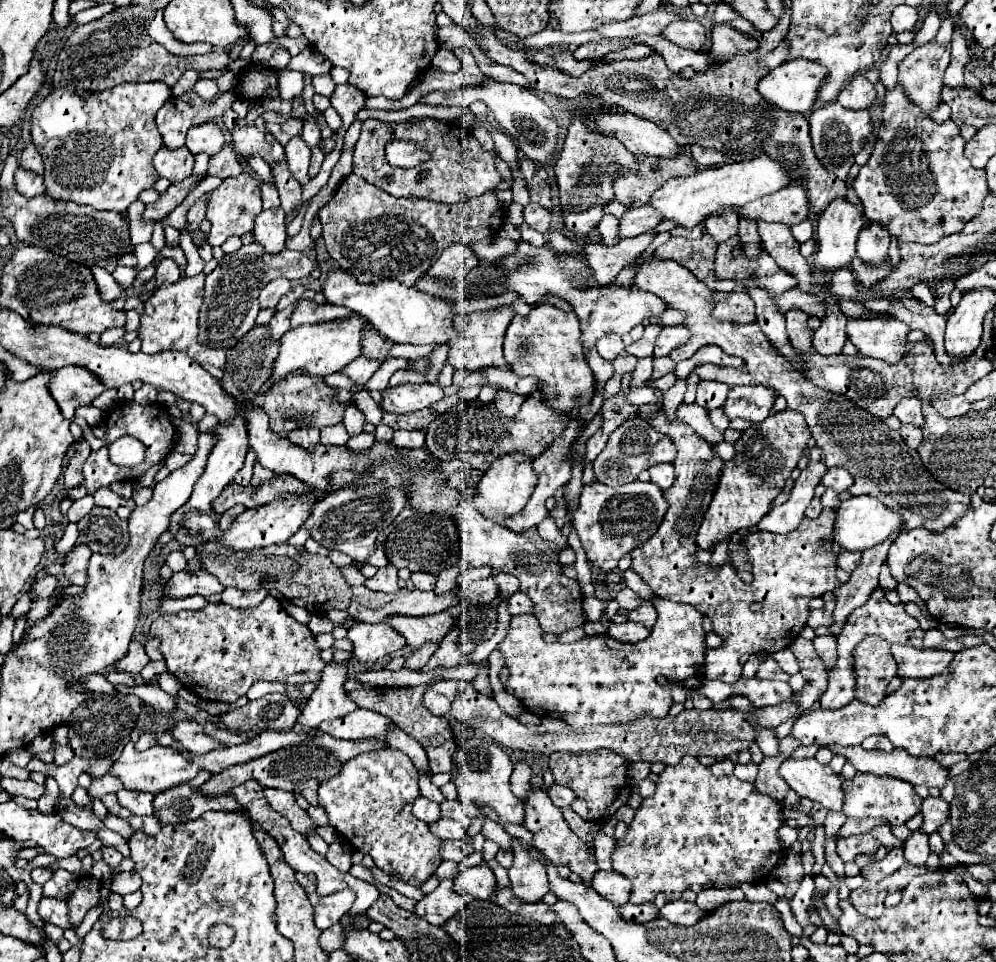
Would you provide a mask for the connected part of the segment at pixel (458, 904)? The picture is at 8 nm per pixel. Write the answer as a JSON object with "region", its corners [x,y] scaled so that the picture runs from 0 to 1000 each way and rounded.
{"region":[[[444,914],[442,920],[426,930],[416,943],[416,949],[434,962],[446,962],[454,951],[458,951],[470,939],[468,930],[460,930],[454,924],[454,916]]]}

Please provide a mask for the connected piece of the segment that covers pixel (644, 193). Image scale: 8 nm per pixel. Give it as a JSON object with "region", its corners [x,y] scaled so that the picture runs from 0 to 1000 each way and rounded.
{"region":[[[683,159],[677,165],[667,163],[641,163],[643,174],[639,178],[627,178],[616,188],[618,207],[627,215],[645,215],[653,203],[675,184],[691,184],[699,180],[699,169],[693,161]]]}

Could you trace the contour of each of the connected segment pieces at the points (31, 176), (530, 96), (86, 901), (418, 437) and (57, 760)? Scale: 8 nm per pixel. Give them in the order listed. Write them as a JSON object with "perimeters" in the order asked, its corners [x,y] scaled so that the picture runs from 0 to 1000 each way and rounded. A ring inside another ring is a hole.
{"perimeters":[[[[22,174],[16,176],[16,182],[14,182],[14,190],[16,190],[16,199],[20,203],[24,203],[26,207],[32,207],[36,203],[44,203],[46,196],[44,196],[44,188],[40,182],[32,180],[32,178],[26,178]]],[[[492,84],[488,88],[482,90],[464,90],[460,95],[434,95],[426,101],[422,101],[422,107],[430,107],[430,109],[462,109],[462,111],[470,111],[474,105],[486,105],[500,132],[512,140],[516,144],[516,149],[520,151],[520,155],[534,167],[542,169],[542,172],[554,172],[554,163],[558,159],[560,153],[560,128],[552,115],[552,111],[548,109],[548,105],[538,99],[536,95],[522,90],[522,88],[514,88],[514,86],[500,86],[500,84]]],[[[80,912],[76,926],[68,932],[68,951],[72,964],[78,964],[90,943],[100,937],[100,916],[96,912]]],[[[398,448],[394,460],[398,465],[426,465],[426,448]]],[[[70,774],[56,777],[56,779],[54,779],[54,795],[64,795],[64,793],[68,793],[72,787],[74,787],[74,781],[72,781]]]]}

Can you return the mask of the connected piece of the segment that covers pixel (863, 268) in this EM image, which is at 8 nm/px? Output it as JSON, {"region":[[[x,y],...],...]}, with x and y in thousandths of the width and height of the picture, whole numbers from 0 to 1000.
{"region":[[[857,267],[857,271],[855,271],[855,282],[857,282],[857,288],[865,302],[871,302],[873,298],[878,298],[878,294],[888,290],[894,284],[894,280],[896,280],[894,267],[890,267],[890,275],[886,275],[884,280],[876,280],[873,275],[865,273],[861,267]]]}

